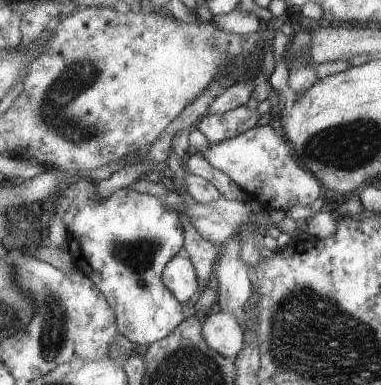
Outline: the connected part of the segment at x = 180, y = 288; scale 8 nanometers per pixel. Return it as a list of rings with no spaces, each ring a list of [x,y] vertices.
[[[180,253],[174,259],[170,259],[163,278],[180,303],[192,302],[196,293],[200,291],[196,268],[185,253]]]

